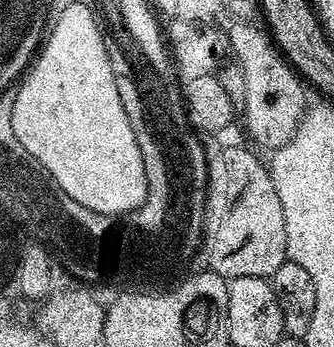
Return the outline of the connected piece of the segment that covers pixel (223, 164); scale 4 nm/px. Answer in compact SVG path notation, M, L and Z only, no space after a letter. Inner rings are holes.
M226 145L223 149L218 149L215 153L211 152L208 157L209 165L207 167L206 183L206 204L205 221L203 226L209 232L209 256L213 262L213 269L220 270L221 274L227 274L232 277L243 277L252 275L253 277L273 278L276 267L280 267L288 258L286 256L286 232L284 231L284 207L280 203L280 195L276 195L276 187L270 178L270 170L265 160L261 161L250 149L245 149L242 145Z

